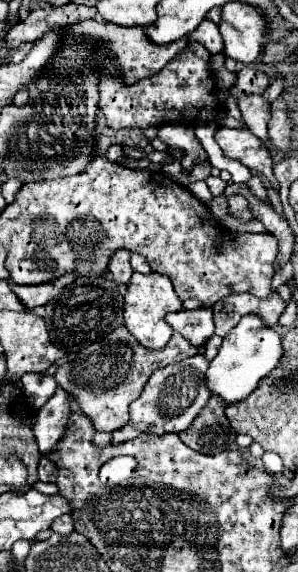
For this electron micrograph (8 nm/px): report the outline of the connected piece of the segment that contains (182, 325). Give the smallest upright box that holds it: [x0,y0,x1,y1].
[165,307,215,347]

